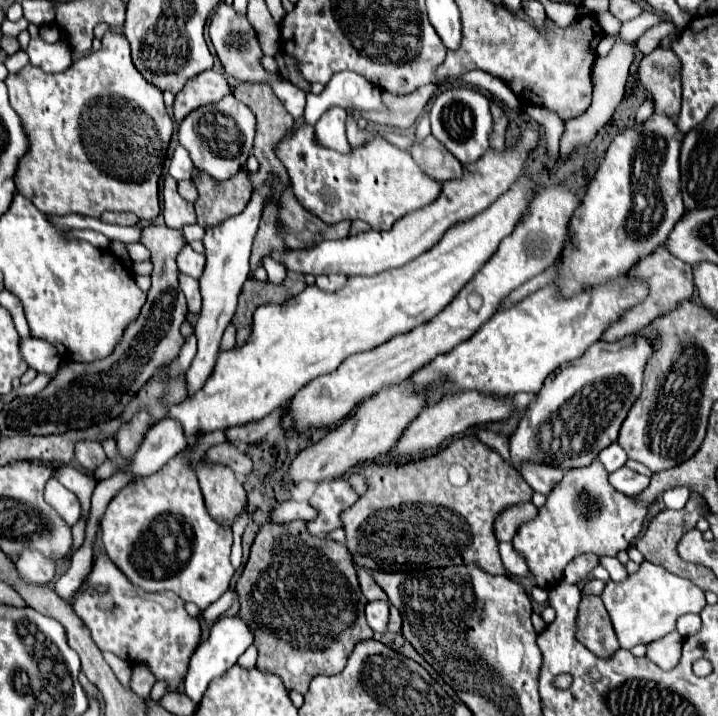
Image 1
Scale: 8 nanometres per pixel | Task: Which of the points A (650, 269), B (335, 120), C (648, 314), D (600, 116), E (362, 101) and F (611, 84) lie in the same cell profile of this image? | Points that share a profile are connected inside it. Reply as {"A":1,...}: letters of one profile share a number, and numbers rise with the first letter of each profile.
{"A":1,"B":2,"C":1,"D":3,"E":4,"F":3}

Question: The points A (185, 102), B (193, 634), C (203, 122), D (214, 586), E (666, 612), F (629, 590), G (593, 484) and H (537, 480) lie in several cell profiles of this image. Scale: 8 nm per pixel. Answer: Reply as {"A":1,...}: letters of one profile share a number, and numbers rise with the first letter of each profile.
{"A":1,"B":2,"C":3,"D":4,"E":5,"F":5,"G":6,"H":7}

